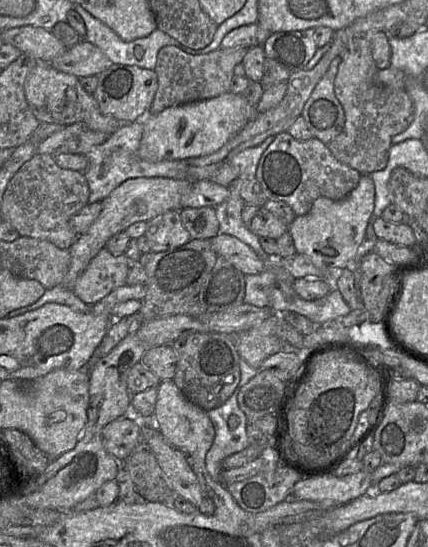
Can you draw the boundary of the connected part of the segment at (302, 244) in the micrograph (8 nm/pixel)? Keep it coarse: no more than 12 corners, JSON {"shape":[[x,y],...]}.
{"shape":[[368,174],[340,200],[317,198],[288,231],[324,272],[364,249],[375,186]]}

